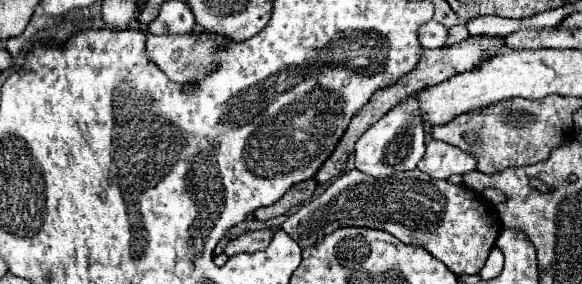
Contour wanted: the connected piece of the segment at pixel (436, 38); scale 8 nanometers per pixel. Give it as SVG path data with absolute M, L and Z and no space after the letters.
M432 19L420 29L420 43L422 47L428 47L428 49L442 47L446 43L446 35L448 35L448 29Z

